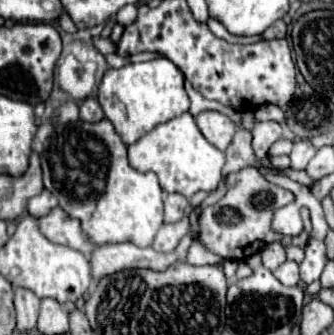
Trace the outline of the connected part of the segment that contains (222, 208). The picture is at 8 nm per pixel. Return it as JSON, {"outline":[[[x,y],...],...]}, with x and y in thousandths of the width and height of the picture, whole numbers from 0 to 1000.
{"outline":[[[734,499],[710,516],[704,528],[704,552],[686,558],[686,570],[674,576],[674,588],[662,600],[650,600],[644,612],[626,612],[602,630],[596,642],[596,719],[644,761],[668,767],[668,773],[692,773],[692,779],[716,779],[716,773],[740,773],[757,755],[781,749],[799,725],[835,719],[847,731],[895,731],[913,737],[925,696],[931,696],[931,654],[925,654],[925,630],[907,618],[907,690],[895,707],[847,707],[835,696],[823,696],[811,684],[811,660],[817,660],[817,636],[835,618],[853,618],[877,606],[877,576],[853,570],[817,546],[805,546],[775,510],[769,499]]]}

